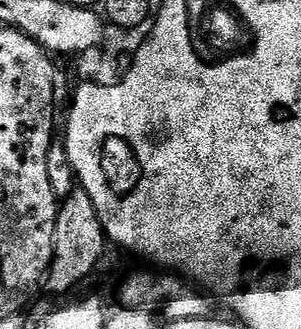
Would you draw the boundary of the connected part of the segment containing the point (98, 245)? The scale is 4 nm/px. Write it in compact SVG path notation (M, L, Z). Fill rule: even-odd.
M74 188L66 198L60 199L55 220L55 244L53 245L53 263L49 265L47 286L53 294L61 294L72 286L80 284L84 278L93 274L93 269L101 262L105 254L107 239L105 229L99 220L99 212L91 196L80 188Z

